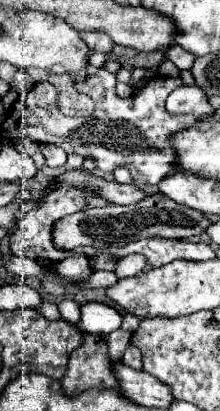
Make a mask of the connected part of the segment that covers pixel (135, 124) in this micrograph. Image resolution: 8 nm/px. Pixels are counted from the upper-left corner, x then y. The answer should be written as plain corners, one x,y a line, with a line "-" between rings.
103,69
91,75
91,99
97,103
95,111
89,117
73,119
61,115
61,111
55,107
55,87
47,81
37,83
25,95
23,119
27,129
31,129
27,137
37,143
59,145
65,149
65,153
95,157
97,167
105,173
111,173
117,165
123,165
129,169
137,185
157,185
175,169
177,163
177,153
171,149
167,139
197,123
197,117
193,115
169,115
165,111
167,95
181,85
183,81
179,77
157,75
137,95
121,99
115,95
115,77

